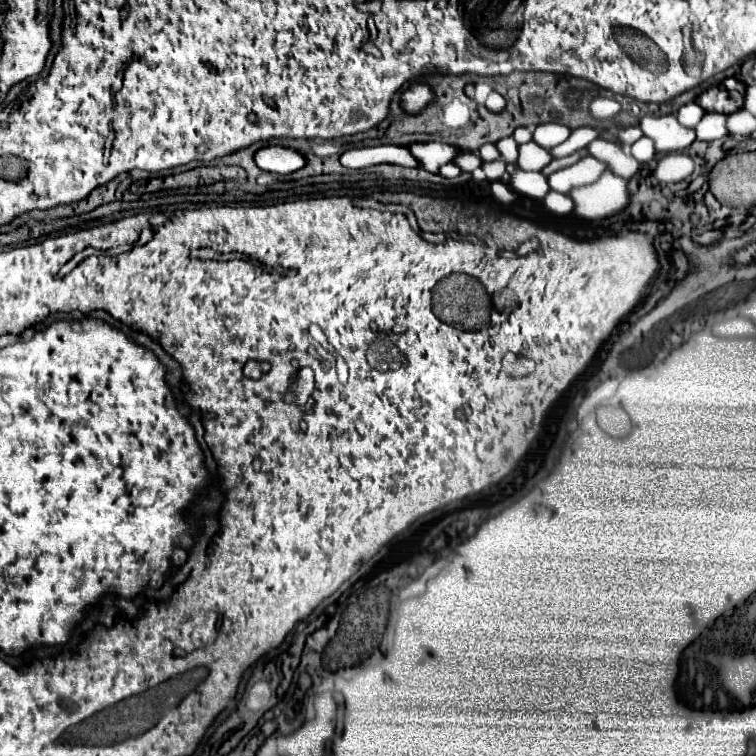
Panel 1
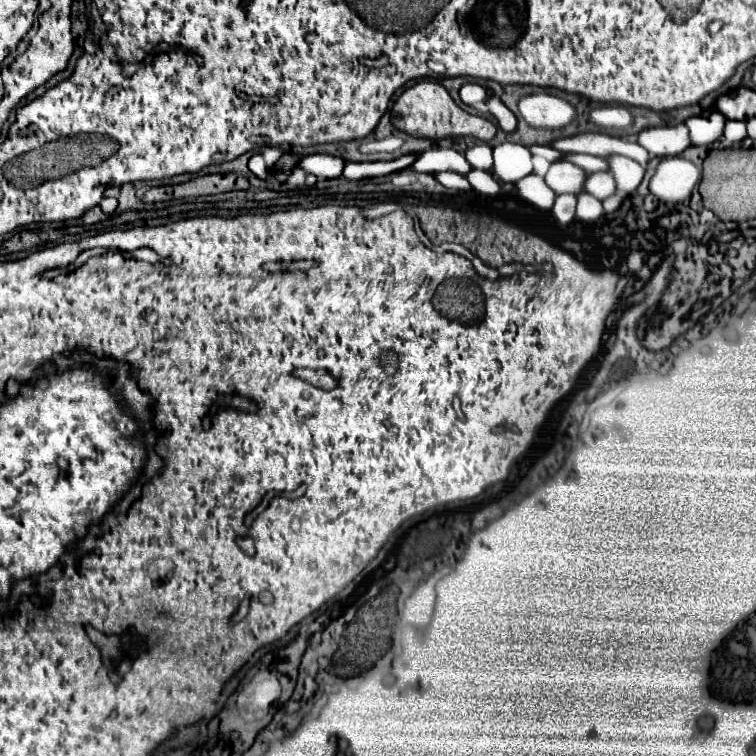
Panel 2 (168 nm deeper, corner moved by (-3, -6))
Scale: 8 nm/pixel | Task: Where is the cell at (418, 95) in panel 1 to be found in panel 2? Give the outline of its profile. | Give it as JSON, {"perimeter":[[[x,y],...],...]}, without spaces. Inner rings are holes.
{"perimeter":[[[420,81],[408,87],[392,105],[390,111],[392,125],[412,137],[424,139],[448,139],[448,137],[478,137],[480,141],[490,141],[496,135],[496,125],[478,115],[470,115],[468,111],[460,109],[448,91],[438,85],[436,81]]]}

